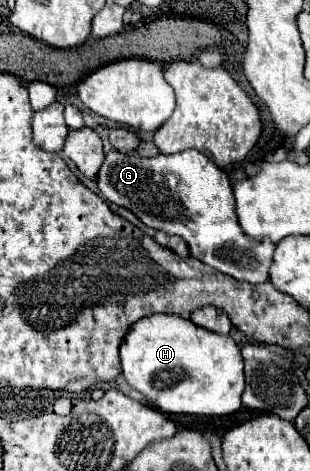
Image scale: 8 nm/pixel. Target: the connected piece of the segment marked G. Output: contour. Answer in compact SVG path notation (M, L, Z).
M189 149L175 155L155 155L151 159L137 153L111 151L105 155L97 185L107 201L129 209L143 225L183 237L191 257L197 257L205 265L237 281L269 281L275 245L269 245L269 241L251 241L251 237L241 233L229 177L201 151Z

